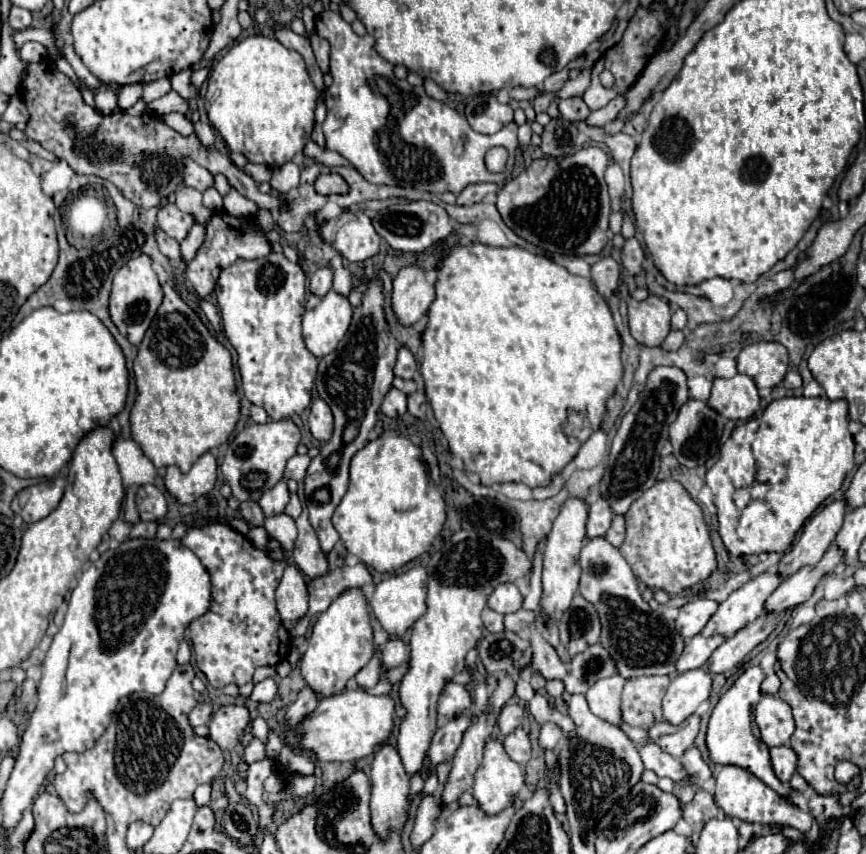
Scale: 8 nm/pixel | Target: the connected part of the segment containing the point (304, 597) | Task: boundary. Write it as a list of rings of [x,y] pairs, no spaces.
[[[295,565],[285,567],[275,597],[281,621],[291,631],[297,625],[297,621],[307,613],[307,601],[309,601],[307,583],[303,579],[303,573]]]

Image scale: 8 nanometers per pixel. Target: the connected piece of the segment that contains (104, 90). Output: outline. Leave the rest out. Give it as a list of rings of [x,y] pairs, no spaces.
[[[101,83],[95,89],[89,89],[95,97],[95,105],[99,111],[103,113],[111,113],[113,109],[117,109],[117,97],[121,91],[119,83]]]

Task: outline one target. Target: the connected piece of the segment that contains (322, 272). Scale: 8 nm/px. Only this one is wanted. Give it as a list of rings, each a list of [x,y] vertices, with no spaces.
[[[319,267],[309,279],[309,291],[321,299],[323,295],[327,295],[327,291],[331,291],[331,283],[333,283],[333,269]]]

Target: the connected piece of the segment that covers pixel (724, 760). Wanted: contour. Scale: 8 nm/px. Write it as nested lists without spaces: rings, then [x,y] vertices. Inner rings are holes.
[[[755,665],[749,667],[733,685],[731,689],[721,695],[719,703],[715,705],[711,719],[709,719],[709,729],[707,729],[707,747],[709,747],[709,755],[715,763],[721,765],[739,765],[747,771],[751,771],[753,775],[757,775],[765,785],[769,785],[773,791],[777,791],[781,797],[791,797],[793,789],[785,787],[773,767],[771,767],[771,757],[769,757],[769,747],[765,743],[761,743],[755,733],[753,733],[753,713],[755,713],[755,705],[761,699],[761,683],[765,679],[765,671]]]

